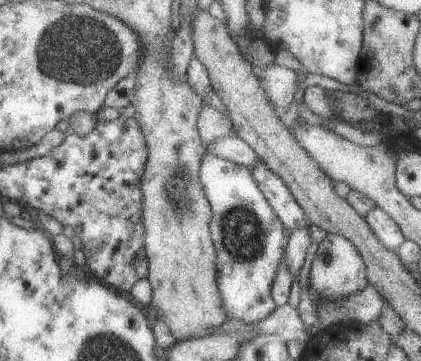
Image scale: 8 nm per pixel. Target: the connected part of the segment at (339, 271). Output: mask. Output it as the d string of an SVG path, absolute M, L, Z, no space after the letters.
M327 234L319 243L311 262L308 287L314 296L335 300L360 291L367 283L362 256L345 237Z

